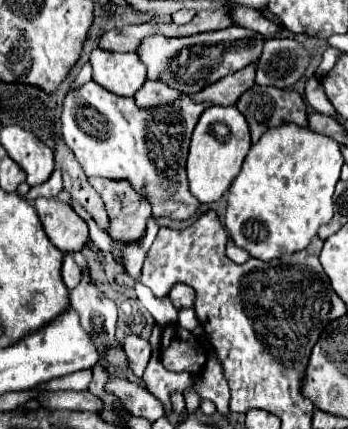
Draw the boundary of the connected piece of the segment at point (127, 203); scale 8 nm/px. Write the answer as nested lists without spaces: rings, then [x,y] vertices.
[[[88,178],[88,182],[104,200],[110,218],[108,234],[122,242],[138,240],[146,230],[150,202],[140,192],[134,192],[126,180]]]

